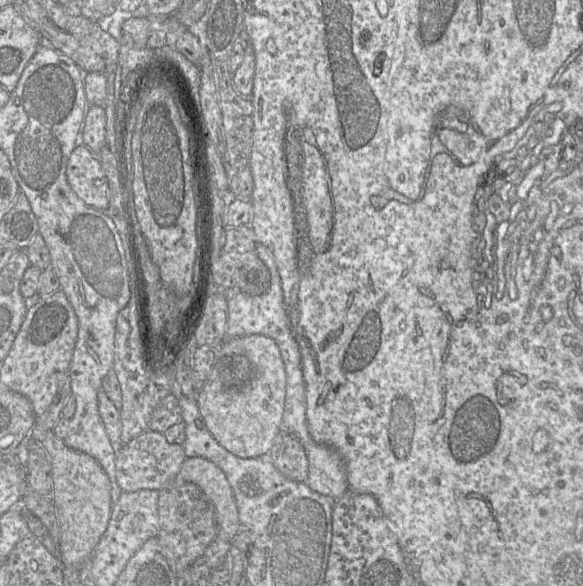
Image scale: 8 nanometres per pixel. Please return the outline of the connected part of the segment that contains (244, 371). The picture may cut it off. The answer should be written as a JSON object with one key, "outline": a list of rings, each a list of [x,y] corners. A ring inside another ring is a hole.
{"outline":[[[265,335],[225,338],[216,351],[209,378],[197,392],[204,422],[215,440],[232,454],[255,458],[268,454],[281,430],[286,373],[276,342]]]}

